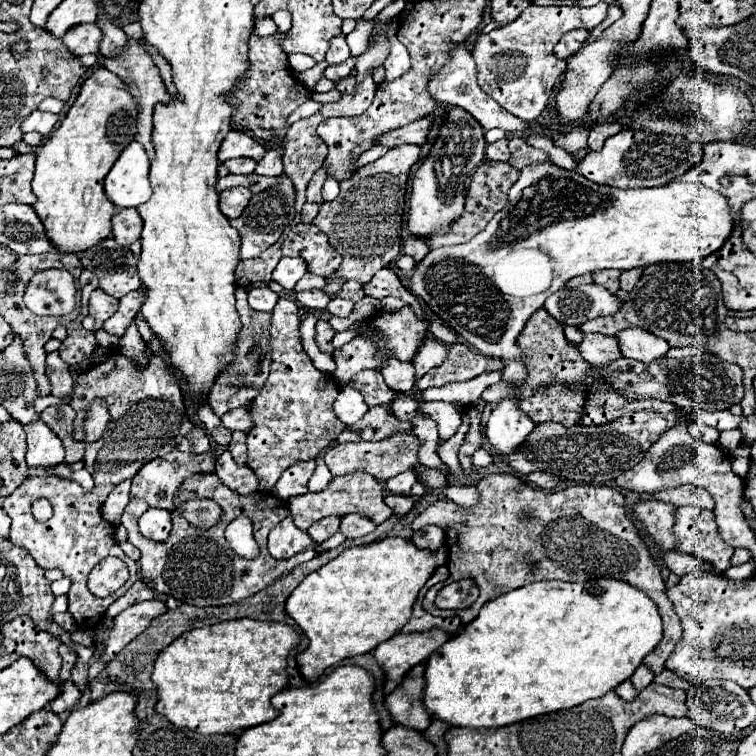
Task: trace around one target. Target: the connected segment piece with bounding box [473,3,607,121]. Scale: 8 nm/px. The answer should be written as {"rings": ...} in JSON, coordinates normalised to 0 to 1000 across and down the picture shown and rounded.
{"rings":[[[790,4],[787,9],[700,7],[679,30],[657,36],[644,46],[634,46],[626,65],[626,78],[634,91],[634,115],[676,152],[692,160],[710,157],[724,142],[731,115],[749,91],[749,79],[737,78],[731,67],[739,49],[755,38],[784,41],[784,36],[795,33],[800,22],[800,4]]]}

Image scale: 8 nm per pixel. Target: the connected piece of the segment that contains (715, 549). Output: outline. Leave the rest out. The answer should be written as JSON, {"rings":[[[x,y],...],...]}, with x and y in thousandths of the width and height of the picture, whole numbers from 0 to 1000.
{"rings":[[[898,671],[893,679],[893,708],[898,716],[896,729],[919,734],[951,758],[967,747],[972,726],[954,713],[943,676]]]}

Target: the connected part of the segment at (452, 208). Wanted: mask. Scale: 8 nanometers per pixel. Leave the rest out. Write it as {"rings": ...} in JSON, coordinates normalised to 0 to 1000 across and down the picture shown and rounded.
{"rings":[[[597,142],[581,181],[573,189],[567,208],[554,218],[546,234],[544,276],[541,276],[541,308],[544,313],[567,316],[578,306],[591,306],[615,274],[615,239],[628,221],[642,210],[642,173],[636,165],[607,142]]]}

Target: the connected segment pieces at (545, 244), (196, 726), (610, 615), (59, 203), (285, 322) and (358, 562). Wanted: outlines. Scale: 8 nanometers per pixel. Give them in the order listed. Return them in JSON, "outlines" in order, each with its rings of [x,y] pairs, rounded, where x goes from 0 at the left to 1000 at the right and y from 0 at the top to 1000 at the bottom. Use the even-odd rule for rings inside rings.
{"outlines":[[[[710,213],[689,224],[687,239],[673,253],[671,271],[660,282],[655,282],[642,306],[636,306],[618,321],[599,327],[578,327],[565,335],[565,340],[549,353],[544,382],[615,454],[620,454],[639,470],[665,475],[665,504],[687,507],[692,504],[692,499],[697,499],[697,491],[687,472],[684,443],[694,433],[697,422],[718,406],[721,396],[737,382],[742,382],[755,366],[784,361],[792,356],[829,358],[837,353],[856,353],[874,345],[927,345],[940,335],[951,332],[964,316],[967,306],[970,287],[962,261],[933,245],[893,239],[877,247],[821,253],[813,247],[798,247],[784,239],[776,239],[763,226],[742,224],[726,213]]],[[[311,819],[287,824],[269,832],[253,832],[242,843],[231,845],[226,856],[216,858],[205,874],[202,901],[210,914],[208,943],[218,946],[234,962],[247,962],[258,970],[284,972],[284,970],[319,970],[343,956],[361,954],[369,940],[358,933],[358,922],[377,911],[380,893],[380,869],[382,861],[396,853],[396,840],[377,824],[364,821],[335,821],[335,819]]],[[[819,766],[702,771],[647,795],[628,821],[565,872],[562,935],[573,948],[594,959],[644,964],[753,938],[779,925],[792,925],[829,901],[874,845],[877,832],[869,800],[840,774]]],[[[131,89],[110,110],[81,168],[49,197],[44,237],[49,269],[44,276],[62,306],[62,316],[81,335],[107,335],[149,313],[147,287],[155,282],[155,274],[142,263],[136,239],[157,202],[179,184],[179,160],[179,131],[157,102]]],[[[369,393],[361,409],[358,427],[358,493],[353,509],[332,533],[337,565],[327,573],[329,607],[327,615],[345,634],[345,647],[358,649],[377,620],[396,610],[417,607],[417,602],[448,578],[456,560],[440,546],[440,525],[448,520],[448,507],[419,491],[398,459],[396,406],[388,396]]],[[[515,710],[515,713],[499,716],[499,718],[462,724],[446,739],[427,747],[422,755],[406,761],[401,766],[401,771],[385,784],[385,790],[380,792],[380,800],[377,800],[380,813],[388,816],[390,824],[409,843],[406,861],[393,869],[398,893],[409,903],[414,903],[427,893],[427,888],[433,882],[448,877],[451,872],[488,864],[501,851],[525,840],[533,832],[533,827],[544,819],[546,798],[554,787],[554,779],[565,771],[565,766],[575,758],[575,753],[589,745],[591,745],[589,721],[570,729],[570,726],[552,726],[544,713]]]]}

